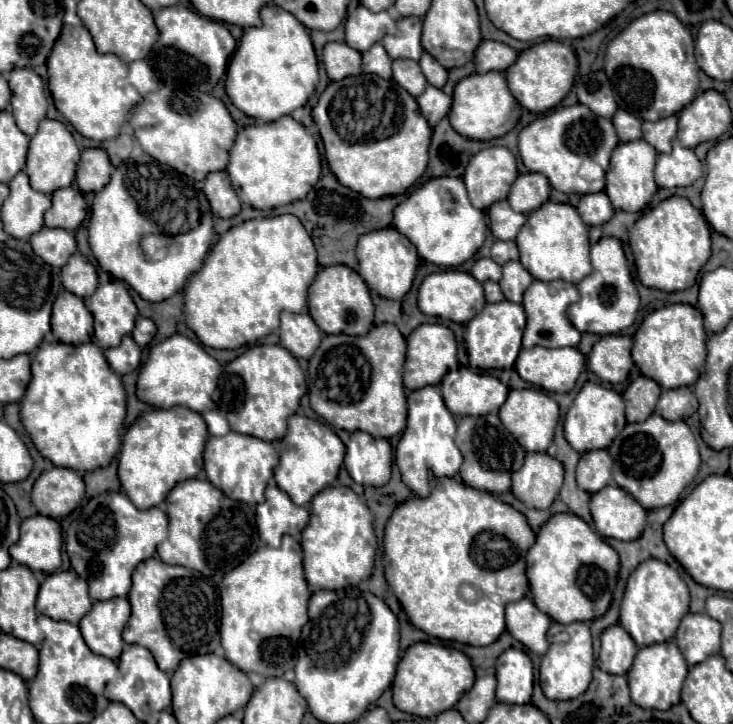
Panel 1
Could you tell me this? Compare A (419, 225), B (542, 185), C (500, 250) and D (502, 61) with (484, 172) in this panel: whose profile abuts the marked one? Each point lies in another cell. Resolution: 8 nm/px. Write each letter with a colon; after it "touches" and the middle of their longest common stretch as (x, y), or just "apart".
A: touches (469, 198)
B: touches (511, 186)
C: apart
D: apart

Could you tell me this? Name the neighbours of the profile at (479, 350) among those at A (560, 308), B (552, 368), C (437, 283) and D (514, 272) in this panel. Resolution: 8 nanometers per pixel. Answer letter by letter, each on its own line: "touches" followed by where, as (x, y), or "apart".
A: touches (525, 324)
B: touches (516, 358)
C: touches (476, 315)
D: touches (512, 301)

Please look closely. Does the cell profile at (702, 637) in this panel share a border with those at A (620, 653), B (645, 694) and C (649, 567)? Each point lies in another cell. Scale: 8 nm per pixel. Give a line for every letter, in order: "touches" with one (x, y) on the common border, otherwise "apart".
A: apart
B: touches (681, 652)
C: touches (679, 624)

